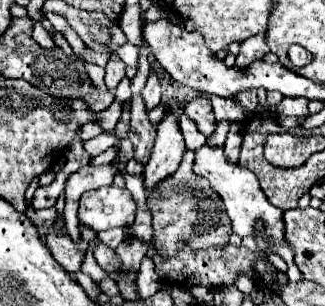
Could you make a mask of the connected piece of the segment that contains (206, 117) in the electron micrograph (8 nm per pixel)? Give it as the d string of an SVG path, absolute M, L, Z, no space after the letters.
M196 97L186 101L184 105L184 115L188 119L192 119L198 125L198 131L204 135L210 135L216 127L216 119L214 119L214 111L210 105L210 99L204 97Z

